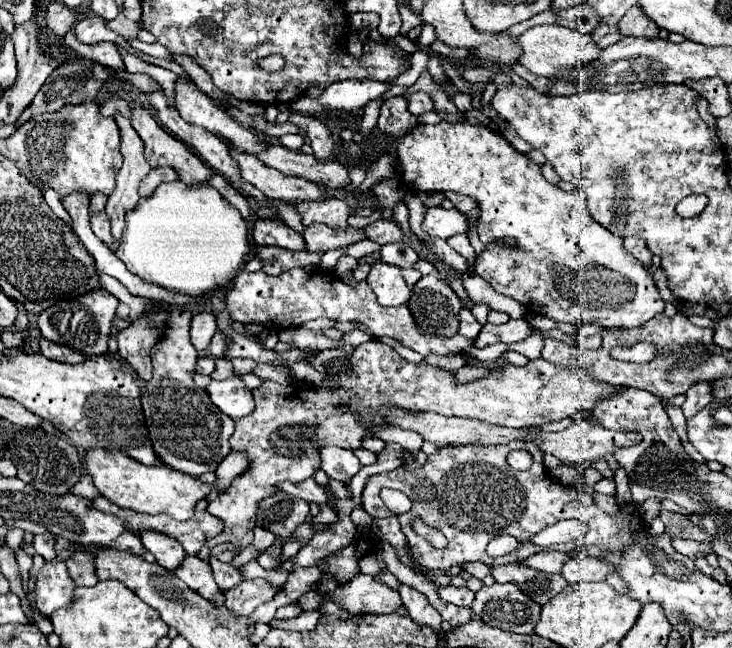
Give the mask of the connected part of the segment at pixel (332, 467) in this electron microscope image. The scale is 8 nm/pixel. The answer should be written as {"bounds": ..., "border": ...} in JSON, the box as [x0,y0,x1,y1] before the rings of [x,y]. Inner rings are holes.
{"bounds":[319,445,361,483],"border":[[[321,445],[319,455],[321,455],[321,469],[331,479],[337,479],[341,483],[347,483],[361,469],[359,459],[349,449],[339,449],[335,445]]]}

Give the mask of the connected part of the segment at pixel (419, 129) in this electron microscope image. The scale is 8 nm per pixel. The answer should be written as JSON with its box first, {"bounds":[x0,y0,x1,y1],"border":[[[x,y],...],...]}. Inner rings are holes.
{"bounds":[397,123,665,329],"border":[[[419,123],[399,139],[397,155],[407,187],[417,191],[455,191],[477,201],[481,209],[477,233],[485,243],[485,249],[477,255],[473,269],[487,283],[491,283],[497,293],[513,297],[535,313],[543,313],[553,321],[567,321],[571,325],[605,323],[605,327],[631,329],[641,327],[655,315],[663,313],[665,301],[659,295],[653,275],[623,247],[621,237],[613,235],[591,219],[585,203],[585,191],[563,191],[551,185],[541,175],[541,169],[527,155],[517,153],[503,139],[503,135],[491,131],[489,127],[471,123]],[[503,237],[515,239],[517,249],[501,247],[497,239]]]}

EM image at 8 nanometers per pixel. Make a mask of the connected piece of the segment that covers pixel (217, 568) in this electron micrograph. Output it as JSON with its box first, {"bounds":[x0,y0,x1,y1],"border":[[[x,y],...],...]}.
{"bounds":[211,545,241,591],"border":[[[217,545],[211,551],[211,567],[213,567],[213,573],[215,573],[215,581],[217,581],[221,591],[229,591],[237,583],[241,583],[241,573],[231,563],[221,563],[217,559],[217,553],[221,553],[221,545]]]}

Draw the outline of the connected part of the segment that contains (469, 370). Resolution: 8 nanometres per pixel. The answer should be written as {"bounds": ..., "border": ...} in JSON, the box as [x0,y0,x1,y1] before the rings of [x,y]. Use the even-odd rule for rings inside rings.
{"bounds":[455,365,487,383],"border":[[[465,365],[459,371],[455,371],[455,381],[457,383],[471,383],[471,381],[483,379],[485,375],[487,375],[487,367],[471,367],[471,365]]]}

